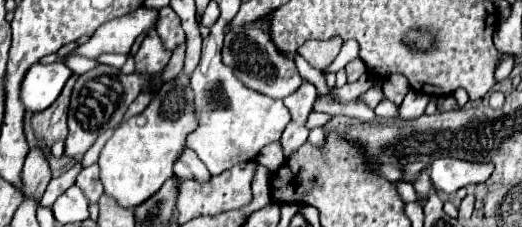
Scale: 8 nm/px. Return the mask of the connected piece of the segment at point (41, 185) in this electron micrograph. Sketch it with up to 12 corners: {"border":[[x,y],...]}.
{"border":[[32,148],[22,170],[24,196],[40,200],[52,170],[46,152]]}

